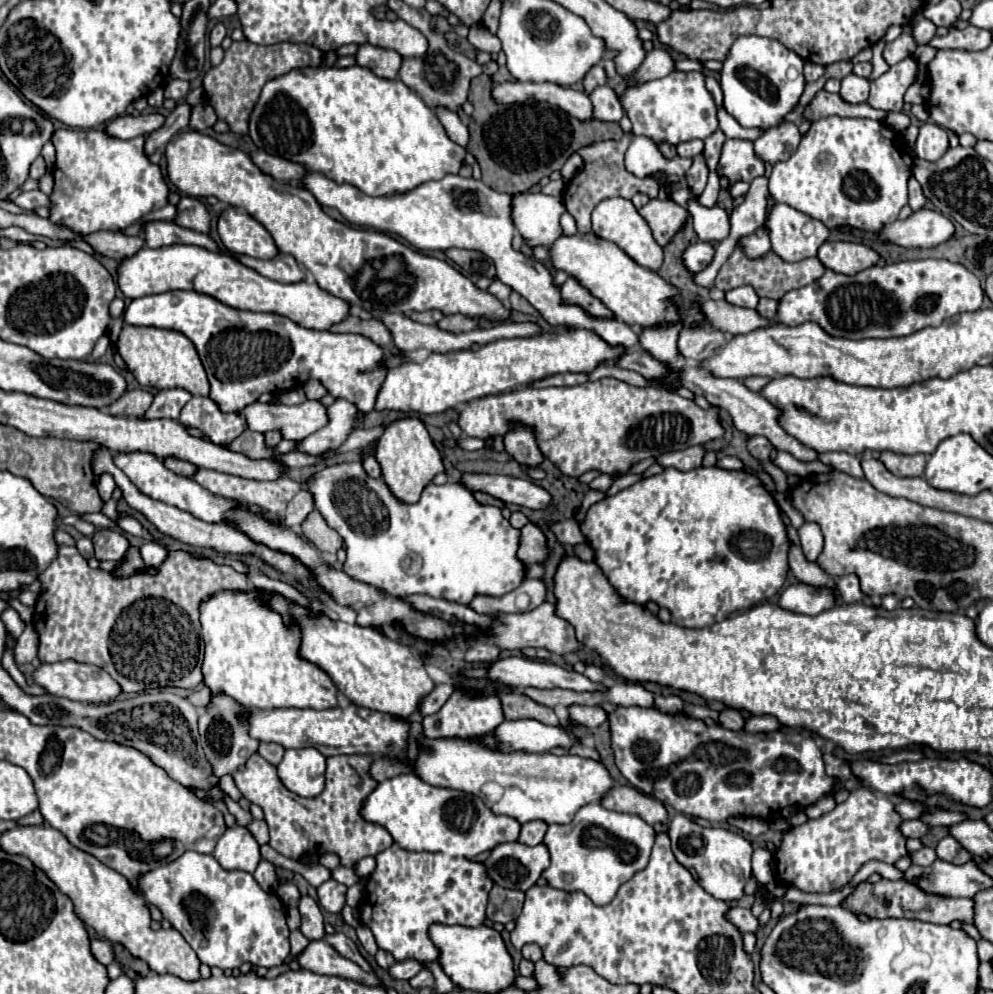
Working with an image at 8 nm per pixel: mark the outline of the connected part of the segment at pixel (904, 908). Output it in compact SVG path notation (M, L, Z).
M881 879L875 885L873 883L861 883L857 891L847 897L841 903L845 909L851 909L853 913L863 913L867 917L875 919L887 919L887 917L907 917L907 919L919 919L927 923L937 923L937 925L949 925L951 921L961 921L973 925L973 915L975 915L975 903L973 899L951 899L943 895L927 895L927 891L919 891L913 883L907 881L887 881Z

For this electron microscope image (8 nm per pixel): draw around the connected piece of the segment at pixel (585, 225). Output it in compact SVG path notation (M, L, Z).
M624 133L621 141L595 141L589 143L587 147L581 147L577 153L583 159L583 169L577 173L577 177L573 177L567 183L565 195L563 195L563 203L567 207L567 211L575 217L577 221L577 229L581 235L591 233L591 211L605 199L609 197L617 197L617 195L625 195L625 199L633 199L635 193L645 193L647 197L655 199L659 195L661 183L655 177L635 177L631 175L625 165L623 165L623 155L625 155L625 145L631 142L633 133Z

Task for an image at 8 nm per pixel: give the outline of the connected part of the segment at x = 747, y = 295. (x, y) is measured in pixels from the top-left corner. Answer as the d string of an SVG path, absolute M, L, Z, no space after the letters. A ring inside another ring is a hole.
M737 287L737 289L731 289L731 291L725 293L725 299L731 305L749 307L749 309L755 309L757 303L759 303L759 297L757 297L757 293L755 293L753 287Z

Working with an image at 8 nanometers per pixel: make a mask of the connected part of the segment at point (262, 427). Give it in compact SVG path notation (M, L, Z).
M257 401L247 405L243 415L251 431L267 433L277 429L285 439L303 439L327 425L327 405L319 401L305 401L293 407Z

